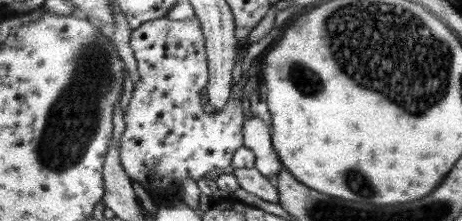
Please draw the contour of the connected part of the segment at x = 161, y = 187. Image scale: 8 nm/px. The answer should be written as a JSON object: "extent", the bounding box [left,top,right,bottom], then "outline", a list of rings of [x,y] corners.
{"extent":[120,17,245,204],"outline":[[[167,17],[147,21],[132,30],[129,46],[137,60],[139,81],[132,91],[125,116],[125,130],[120,140],[120,163],[131,182],[139,183],[157,202],[164,204],[165,196],[175,196],[186,178],[196,183],[207,172],[225,170],[232,165],[232,158],[238,148],[244,146],[242,133],[245,116],[241,98],[231,98],[214,114],[203,111],[201,96],[208,83],[208,62],[205,51],[205,36],[197,17],[184,21],[170,20]]]}

